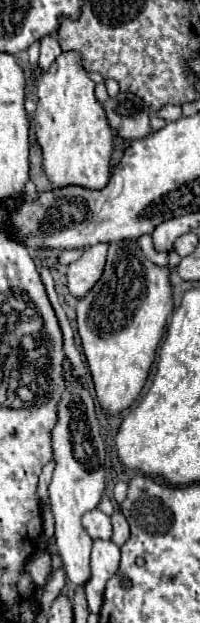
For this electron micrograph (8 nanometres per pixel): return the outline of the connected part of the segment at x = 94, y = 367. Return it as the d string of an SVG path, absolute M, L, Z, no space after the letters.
M135 241L111 243L103 277L77 305L83 353L93 375L97 401L107 415L119 415L141 395L171 311L167 267L153 265Z

